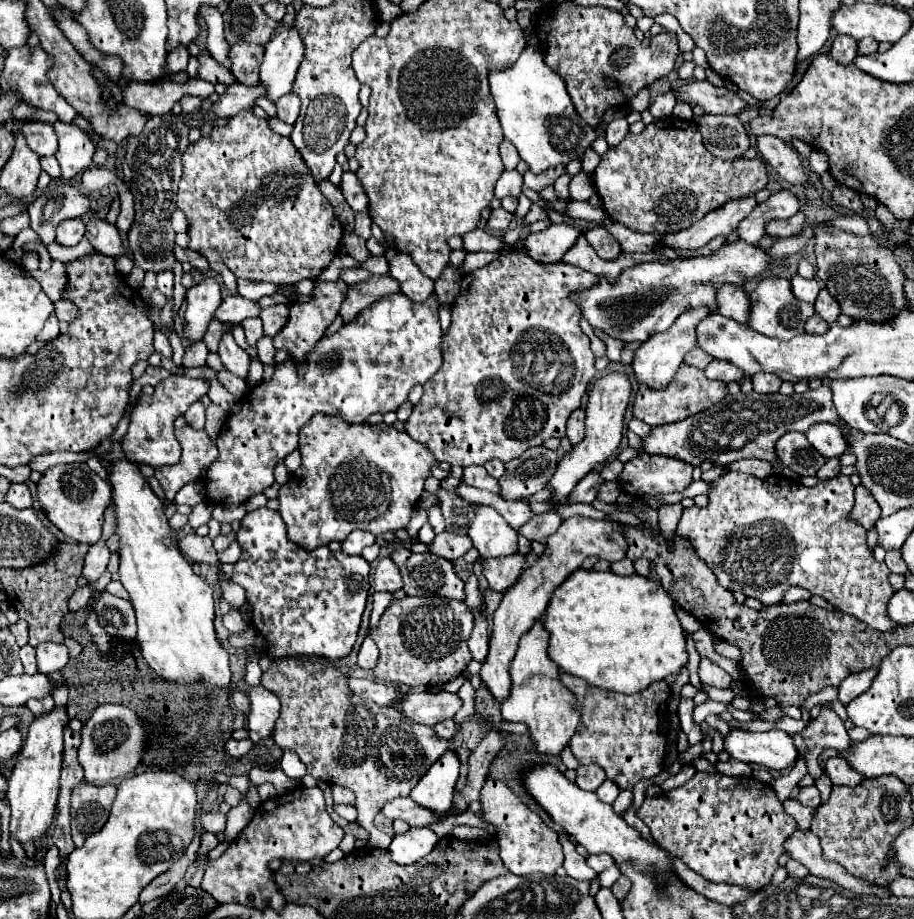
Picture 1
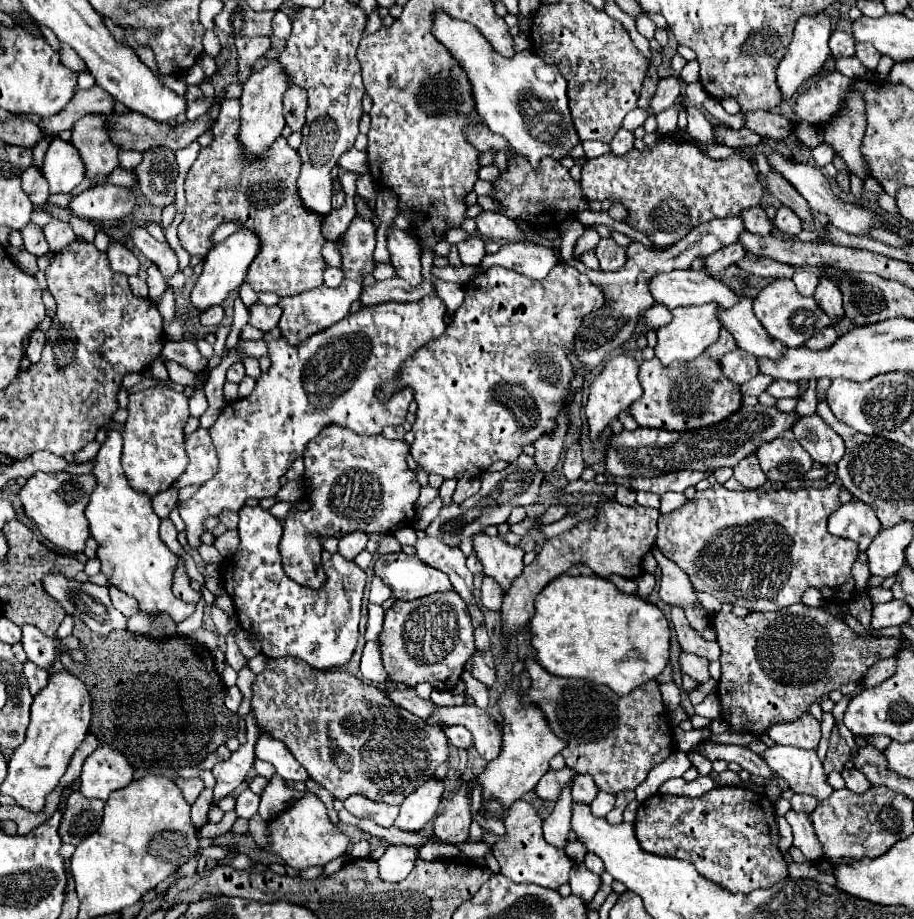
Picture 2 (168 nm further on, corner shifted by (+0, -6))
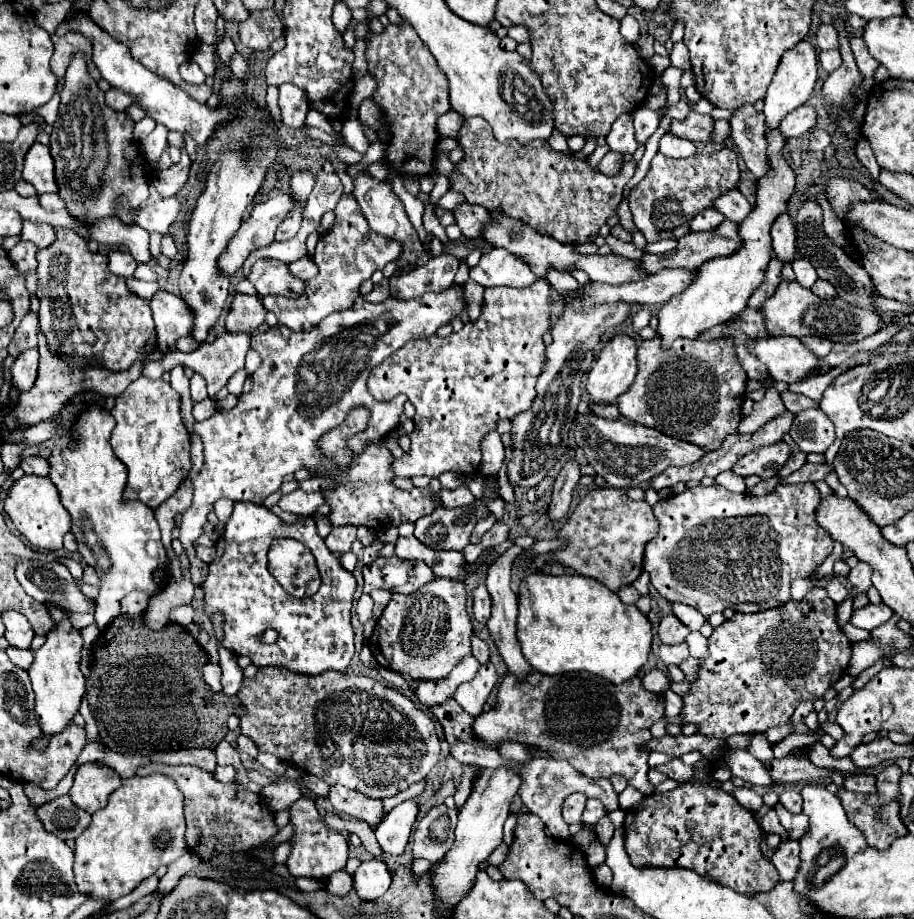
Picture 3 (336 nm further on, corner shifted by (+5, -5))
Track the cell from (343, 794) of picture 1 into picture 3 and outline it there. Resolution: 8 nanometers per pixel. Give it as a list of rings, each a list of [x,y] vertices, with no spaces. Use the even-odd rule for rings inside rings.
[[[333,786],[329,792],[329,800],[333,804],[333,808],[339,814],[347,814],[353,816],[357,820],[367,822],[371,828],[375,828],[375,824],[379,822],[379,818],[383,816],[383,804],[379,800],[367,798],[361,792],[349,790],[345,786]]]

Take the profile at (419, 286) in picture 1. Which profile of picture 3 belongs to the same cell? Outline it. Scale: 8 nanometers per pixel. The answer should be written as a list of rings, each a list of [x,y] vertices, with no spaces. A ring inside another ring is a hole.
[[[361,172],[355,180],[355,192],[353,196],[357,198],[369,226],[373,232],[381,234],[381,236],[387,236],[391,240],[397,240],[401,244],[401,256],[399,256],[399,262],[407,262],[407,264],[413,264],[419,254],[423,252],[423,244],[419,242],[417,234],[415,234],[415,228],[411,226],[407,214],[405,214],[405,208],[403,208],[403,202],[393,194],[391,186],[387,182],[379,182],[377,178],[371,178],[367,172]]]

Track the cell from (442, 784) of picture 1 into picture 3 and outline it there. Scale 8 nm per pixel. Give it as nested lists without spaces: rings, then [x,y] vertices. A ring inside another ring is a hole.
[[[405,800],[397,804],[389,814],[385,814],[383,822],[375,830],[377,842],[383,848],[383,852],[393,856],[403,854],[409,842],[417,812],[419,812],[419,804],[415,800]]]

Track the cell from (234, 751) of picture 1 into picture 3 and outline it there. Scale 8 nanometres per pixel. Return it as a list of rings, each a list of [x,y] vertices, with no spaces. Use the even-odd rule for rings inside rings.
[[[197,748],[197,750],[177,750],[177,752],[163,752],[153,756],[155,762],[163,764],[189,764],[189,766],[199,766],[205,772],[215,772],[217,768],[217,758],[215,752],[209,748]]]

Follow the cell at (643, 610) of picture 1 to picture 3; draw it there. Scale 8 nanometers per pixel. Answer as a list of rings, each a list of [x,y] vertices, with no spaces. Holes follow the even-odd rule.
[[[535,572],[519,586],[517,640],[525,660],[541,674],[589,672],[623,684],[647,662],[653,630],[651,620],[635,604],[623,604],[615,592],[593,578]]]

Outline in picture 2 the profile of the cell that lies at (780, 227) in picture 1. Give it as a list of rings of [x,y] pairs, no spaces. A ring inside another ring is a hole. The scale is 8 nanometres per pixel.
[[[756,205],[756,207],[750,207],[750,209],[744,209],[744,211],[740,213],[740,217],[742,217],[742,221],[744,221],[746,231],[750,231],[750,233],[768,235],[768,233],[772,231],[772,223],[768,221],[764,209],[758,207],[758,205]]]

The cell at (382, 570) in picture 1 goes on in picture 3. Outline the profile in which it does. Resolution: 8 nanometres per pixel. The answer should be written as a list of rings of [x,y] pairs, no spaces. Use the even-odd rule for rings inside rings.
[[[361,594],[361,598],[357,600],[357,616],[361,622],[371,618],[371,608],[373,608],[373,598],[369,594]]]

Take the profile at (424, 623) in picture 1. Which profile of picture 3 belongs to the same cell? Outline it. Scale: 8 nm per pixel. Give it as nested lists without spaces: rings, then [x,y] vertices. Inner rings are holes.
[[[435,578],[433,582],[425,584],[417,592],[405,596],[405,594],[393,594],[391,602],[385,606],[381,618],[377,620],[377,626],[369,638],[369,648],[377,660],[379,666],[389,668],[393,672],[405,674],[413,680],[441,680],[449,676],[449,672],[459,664],[459,660],[467,654],[471,654],[471,620],[465,610],[465,584],[459,580],[441,580]]]

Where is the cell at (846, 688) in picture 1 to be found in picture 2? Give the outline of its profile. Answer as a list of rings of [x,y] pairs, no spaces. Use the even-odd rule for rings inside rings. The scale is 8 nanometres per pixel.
[[[892,655],[890,659],[882,659],[882,661],[874,663],[874,665],[868,669],[868,673],[866,673],[866,677],[864,677],[864,685],[866,685],[866,687],[874,687],[874,685],[882,683],[884,679],[892,677],[894,671],[896,671],[896,657]]]

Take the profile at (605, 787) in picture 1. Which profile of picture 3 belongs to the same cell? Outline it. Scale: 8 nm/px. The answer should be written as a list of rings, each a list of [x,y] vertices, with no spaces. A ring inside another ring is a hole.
[[[591,798],[591,800],[587,800],[587,806],[585,806],[585,812],[583,812],[583,822],[585,824],[589,824],[589,826],[593,826],[601,816],[605,816],[607,812],[605,812],[605,806],[601,804],[601,800],[595,800],[595,798]]]

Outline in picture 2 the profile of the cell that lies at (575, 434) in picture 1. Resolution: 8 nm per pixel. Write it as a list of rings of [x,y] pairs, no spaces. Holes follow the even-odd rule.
[[[578,441],[566,451],[566,455],[564,455],[564,467],[562,467],[562,471],[564,471],[564,477],[568,479],[568,481],[576,481],[576,479],[580,479],[580,473],[584,471],[584,461],[582,461],[582,449],[580,449],[580,445],[578,445]]]

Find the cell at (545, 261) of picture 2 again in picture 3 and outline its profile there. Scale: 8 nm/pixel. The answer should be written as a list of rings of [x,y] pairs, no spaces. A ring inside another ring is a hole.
[[[493,248],[481,256],[479,264],[471,268],[471,278],[481,286],[513,286],[525,288],[531,286],[537,276],[525,260],[505,252],[503,248]]]

